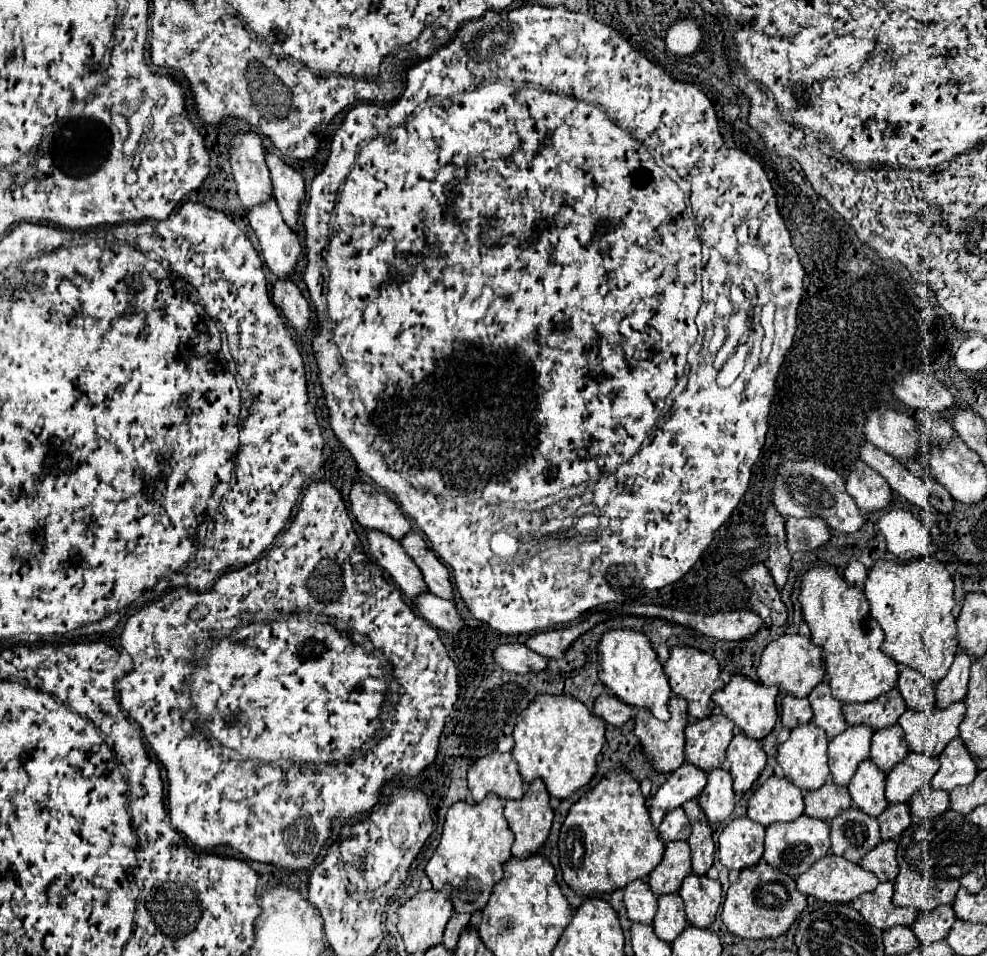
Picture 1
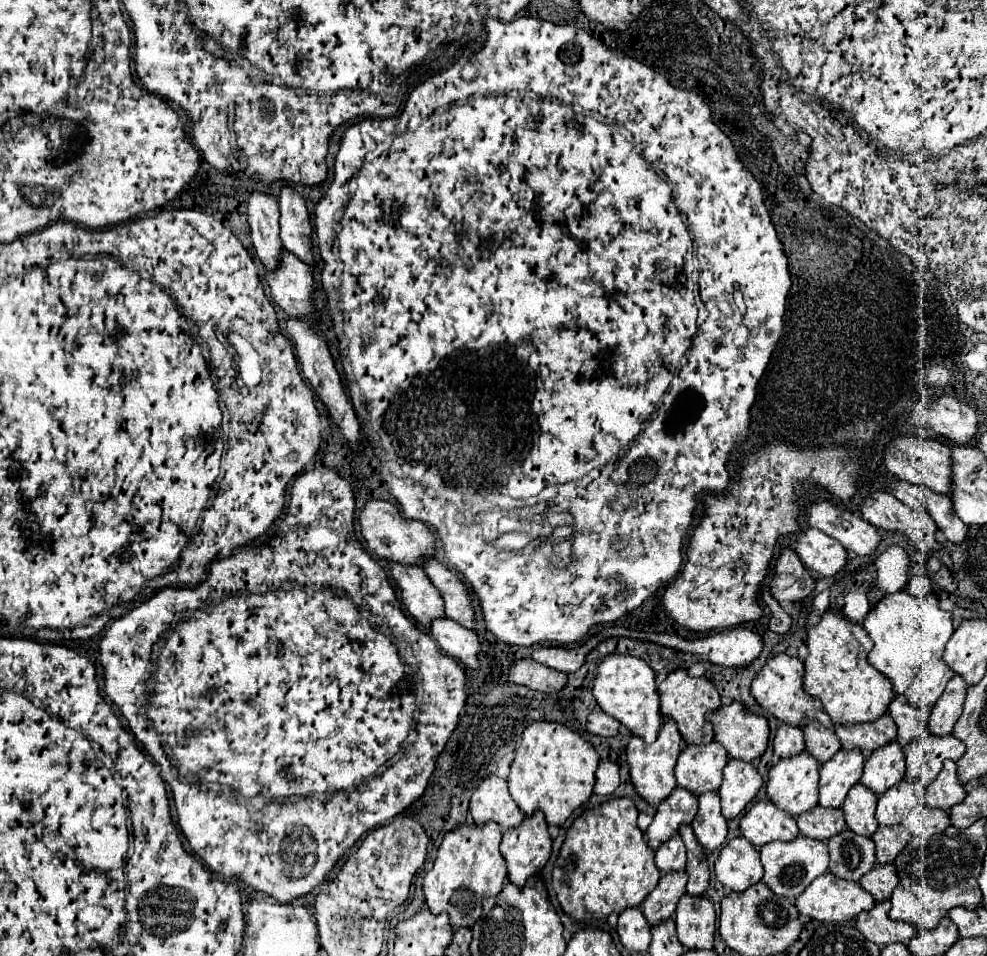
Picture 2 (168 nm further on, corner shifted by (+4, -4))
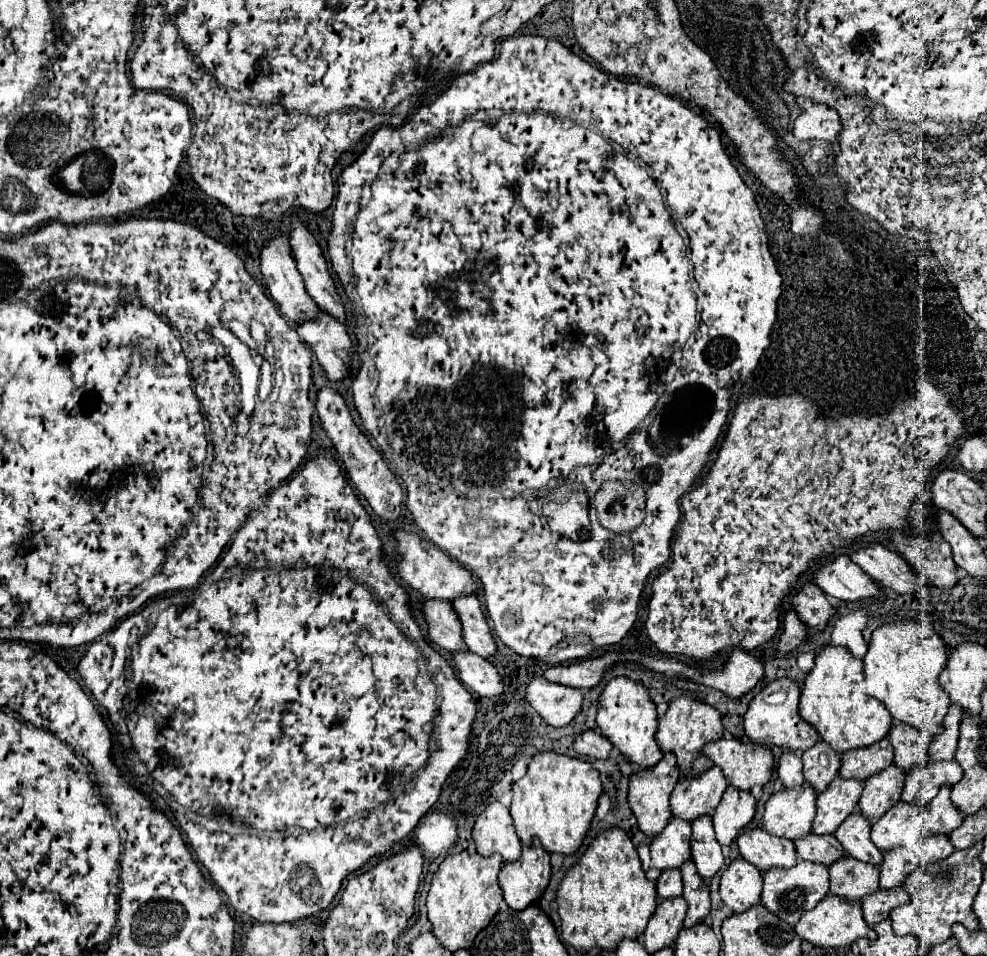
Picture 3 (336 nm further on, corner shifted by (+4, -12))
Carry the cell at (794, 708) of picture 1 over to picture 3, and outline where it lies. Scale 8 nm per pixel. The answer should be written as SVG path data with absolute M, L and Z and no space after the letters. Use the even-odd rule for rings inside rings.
M786 749L778 761L778 779L782 781L784 787L796 787L804 783L804 775L802 775L802 761L800 755Z

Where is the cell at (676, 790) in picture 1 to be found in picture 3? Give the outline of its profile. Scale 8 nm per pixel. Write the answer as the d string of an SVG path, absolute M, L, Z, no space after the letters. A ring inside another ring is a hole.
M672 817L670 823L658 833L650 843L652 867L664 871L672 867L680 867L690 859L690 837L692 823L680 817Z

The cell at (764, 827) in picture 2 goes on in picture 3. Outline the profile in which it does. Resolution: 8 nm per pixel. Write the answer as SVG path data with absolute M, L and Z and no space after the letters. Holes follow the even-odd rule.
M762 827L744 829L736 839L740 853L746 861L756 865L760 871L772 867L792 867L796 865L796 847L784 837L776 837Z

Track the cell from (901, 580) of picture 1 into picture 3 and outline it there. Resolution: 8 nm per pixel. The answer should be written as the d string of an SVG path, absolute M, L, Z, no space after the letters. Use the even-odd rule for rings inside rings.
M902 619L878 627L862 661L868 695L882 701L894 719L914 725L928 737L942 733L942 719L950 705L948 693L938 683L938 673L946 665L946 645L932 623Z

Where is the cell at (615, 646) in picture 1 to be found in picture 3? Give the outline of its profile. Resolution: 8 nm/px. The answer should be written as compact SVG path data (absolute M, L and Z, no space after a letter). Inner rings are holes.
M628 677L610 679L598 697L596 723L604 733L604 737L608 737L612 745L616 745L630 763L638 763L640 767L652 767L656 761L660 761L662 751L654 739L658 715L648 685Z

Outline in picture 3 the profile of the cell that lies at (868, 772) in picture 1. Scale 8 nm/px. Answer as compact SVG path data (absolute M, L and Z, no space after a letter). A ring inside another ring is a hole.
M860 811L850 813L842 825L836 829L836 839L840 839L844 851L860 861L880 865L882 853L870 839L870 821L864 819Z

